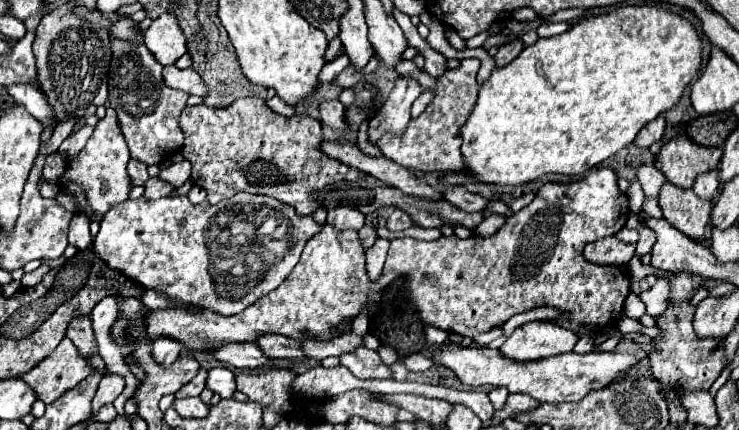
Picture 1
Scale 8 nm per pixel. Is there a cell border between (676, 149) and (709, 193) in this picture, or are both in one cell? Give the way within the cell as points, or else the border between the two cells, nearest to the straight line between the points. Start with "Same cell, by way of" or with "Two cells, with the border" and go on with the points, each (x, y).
Two cells, with the border (692, 189), (692, 186), (696, 183), (697, 177), (700, 174), (705, 174), (706, 172), (711, 172), (712, 170), (719, 169)

